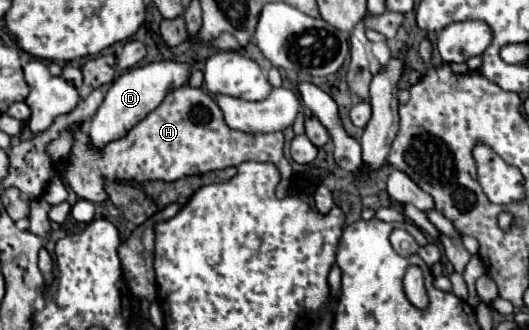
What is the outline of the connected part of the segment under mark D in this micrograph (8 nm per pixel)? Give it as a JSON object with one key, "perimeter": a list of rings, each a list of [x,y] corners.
{"perimeter":[[[153,62],[123,72],[109,88],[101,108],[97,110],[97,114],[89,124],[87,130],[89,144],[97,150],[103,150],[109,142],[123,138],[139,120],[143,120],[153,108],[157,108],[173,88],[187,84],[189,70],[191,68],[187,64],[179,64],[179,62]]]}

